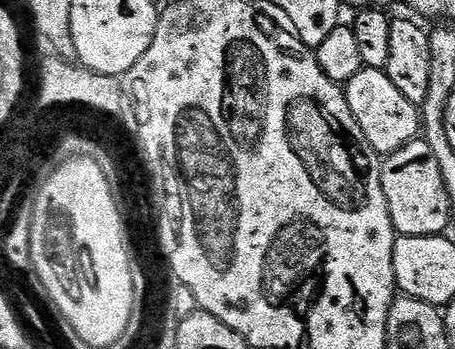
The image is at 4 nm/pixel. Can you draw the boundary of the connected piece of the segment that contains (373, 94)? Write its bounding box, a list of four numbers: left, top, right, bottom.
[345,67,420,157]

